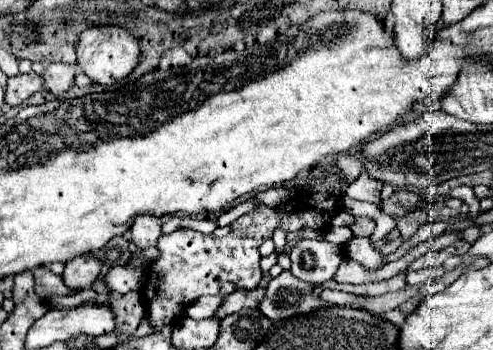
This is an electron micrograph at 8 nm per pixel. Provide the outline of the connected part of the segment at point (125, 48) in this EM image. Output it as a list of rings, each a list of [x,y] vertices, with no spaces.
[[[95,26],[87,28],[77,42],[77,64],[81,70],[95,82],[103,86],[111,86],[123,78],[127,78],[139,62],[139,44],[133,34],[119,26]]]

